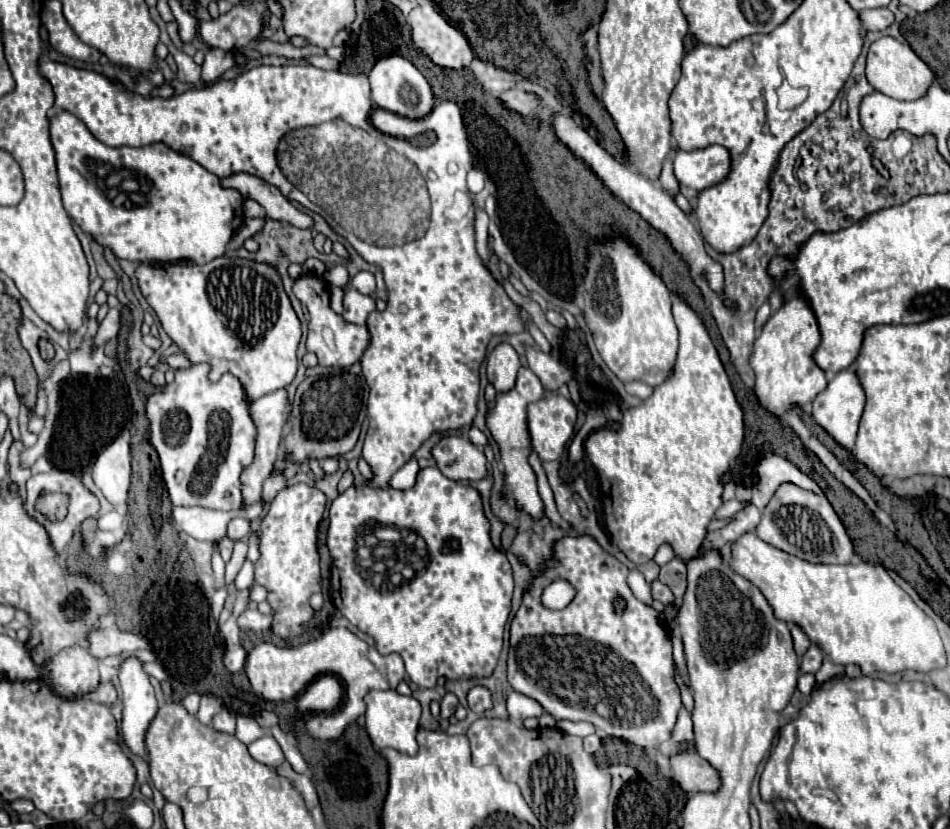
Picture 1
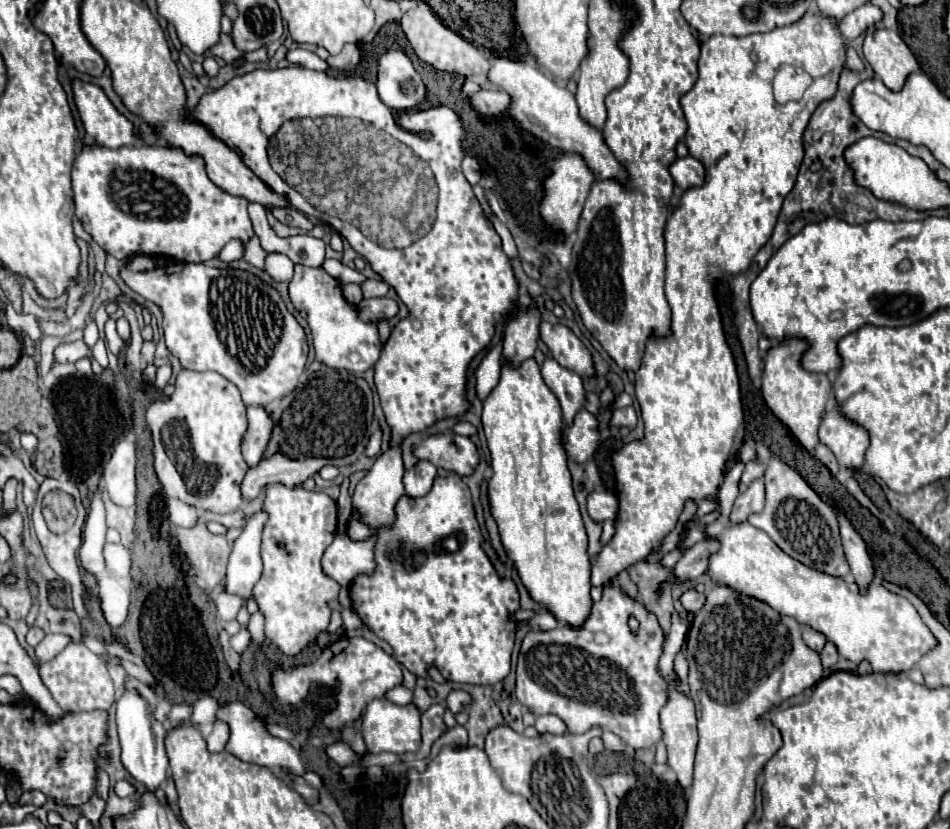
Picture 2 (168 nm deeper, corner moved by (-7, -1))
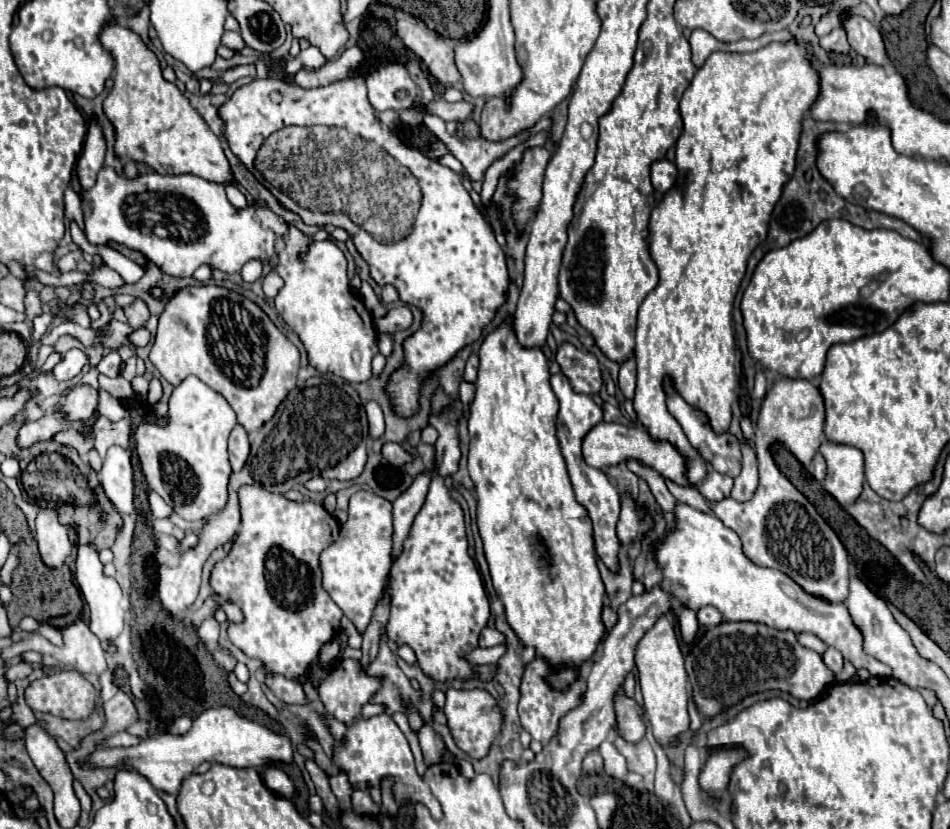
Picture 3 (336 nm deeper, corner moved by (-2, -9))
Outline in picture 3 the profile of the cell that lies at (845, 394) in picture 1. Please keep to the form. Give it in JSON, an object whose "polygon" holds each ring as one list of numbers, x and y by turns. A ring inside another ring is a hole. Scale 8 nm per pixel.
{"polygon":[[823,440,819,452,827,460,827,476,823,488,843,506,855,504,863,492,863,452,853,446]]}

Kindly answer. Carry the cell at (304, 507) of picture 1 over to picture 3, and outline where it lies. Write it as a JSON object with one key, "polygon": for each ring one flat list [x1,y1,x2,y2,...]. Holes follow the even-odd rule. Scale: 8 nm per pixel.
{"polygon":[[255,486,239,488,239,508,241,508,241,528,239,534,223,558,211,570,211,588,237,604,243,612,243,622,229,622,227,636,249,658,261,660,269,672,285,676,289,680,299,678,317,660,323,644,327,644,335,634,339,634,343,612,331,600,321,584,319,554,339,538,339,522,315,502,291,502,281,494,267,492]]}

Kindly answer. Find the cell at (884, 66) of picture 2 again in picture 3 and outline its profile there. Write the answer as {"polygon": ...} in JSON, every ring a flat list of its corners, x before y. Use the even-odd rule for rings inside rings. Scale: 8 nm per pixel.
{"polygon":[[849,14,843,20,843,28,847,32,851,48,857,54,861,54,867,62,873,62,879,66,889,64,887,52,883,48,883,38,869,20,865,20,863,16,857,16,857,14]]}

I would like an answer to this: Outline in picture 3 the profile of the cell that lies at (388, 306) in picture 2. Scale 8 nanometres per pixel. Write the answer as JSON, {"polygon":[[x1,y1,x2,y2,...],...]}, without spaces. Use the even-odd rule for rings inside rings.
{"polygon":[[397,306,387,312,385,318,377,318,375,326,379,332,397,332,407,330,413,324,413,312,407,306]]}

